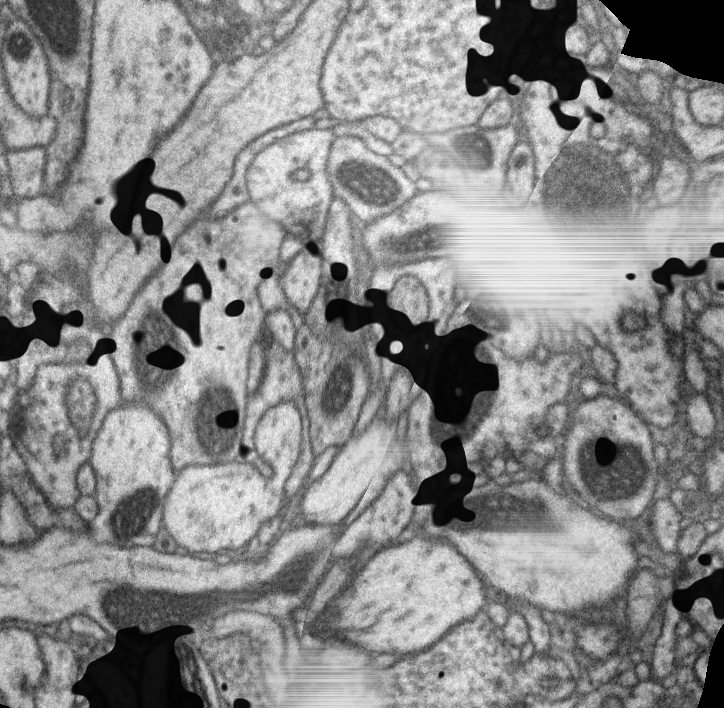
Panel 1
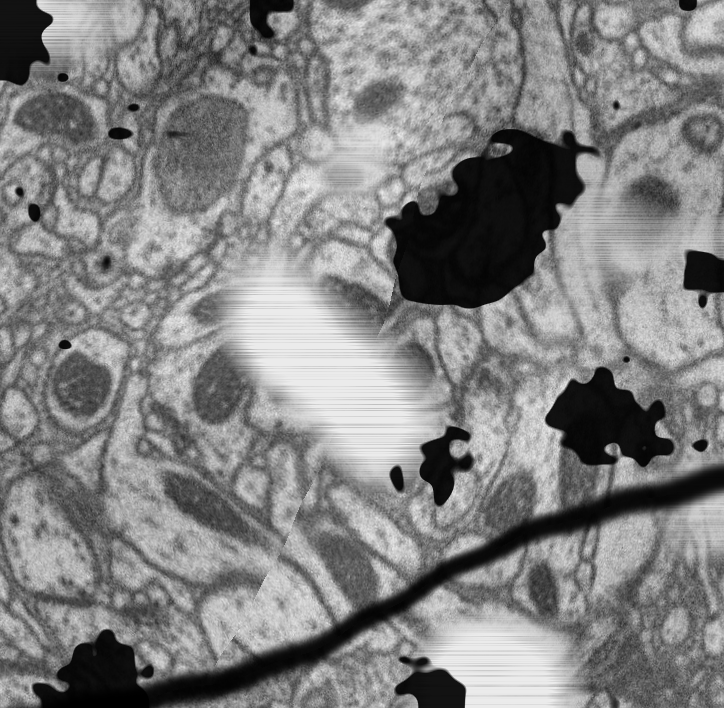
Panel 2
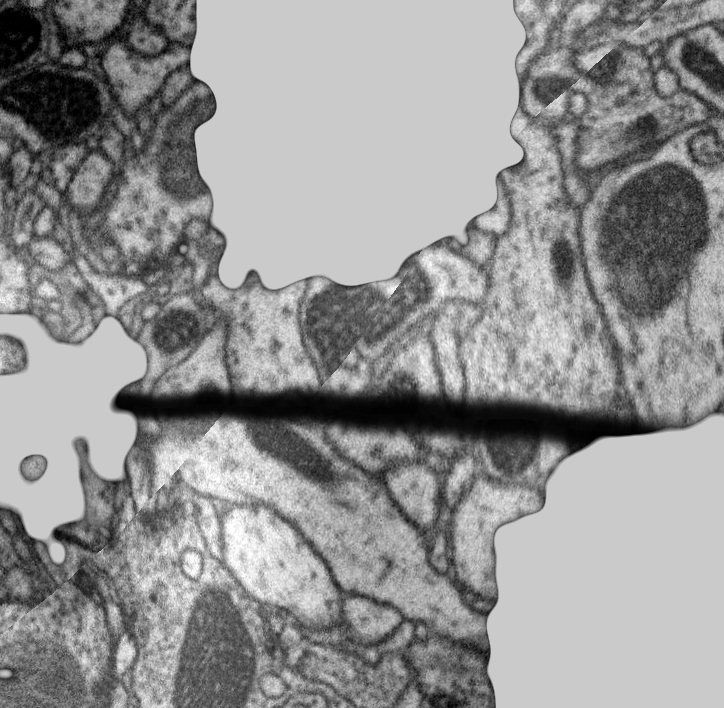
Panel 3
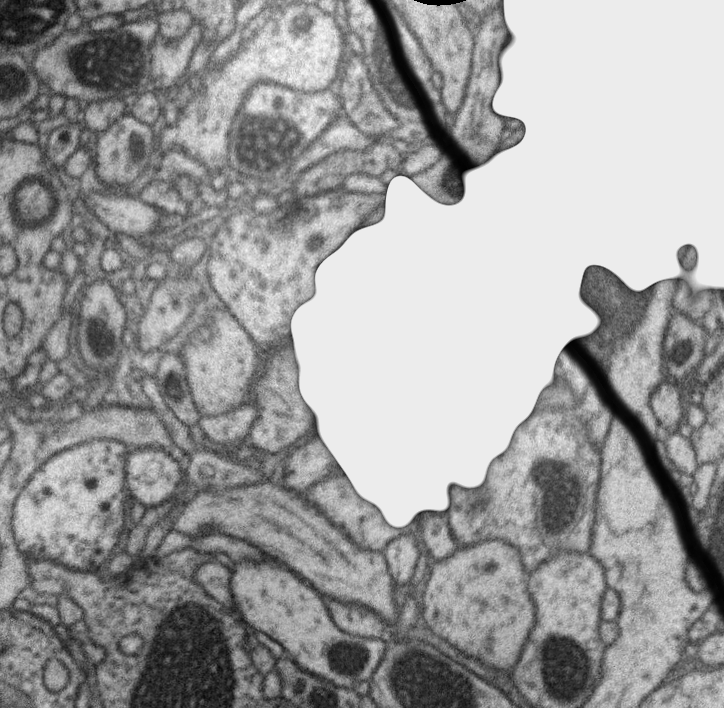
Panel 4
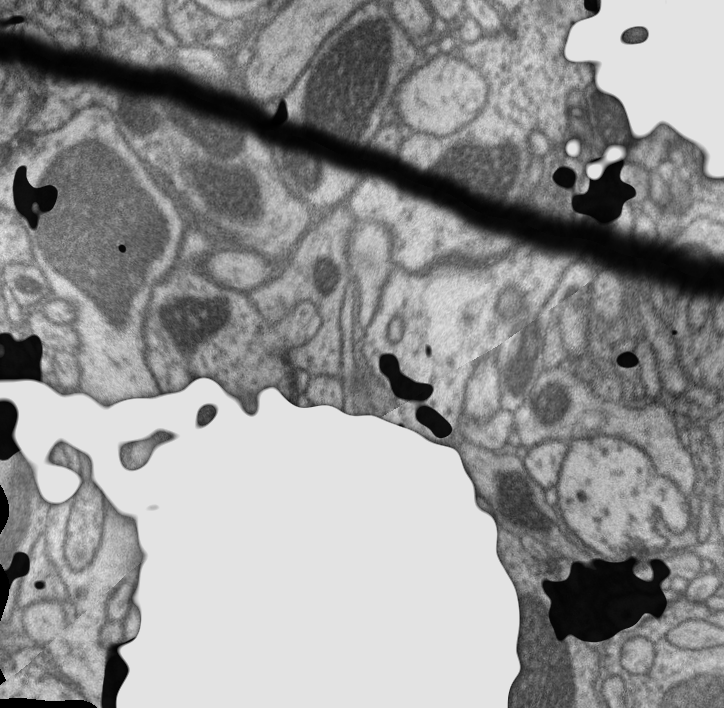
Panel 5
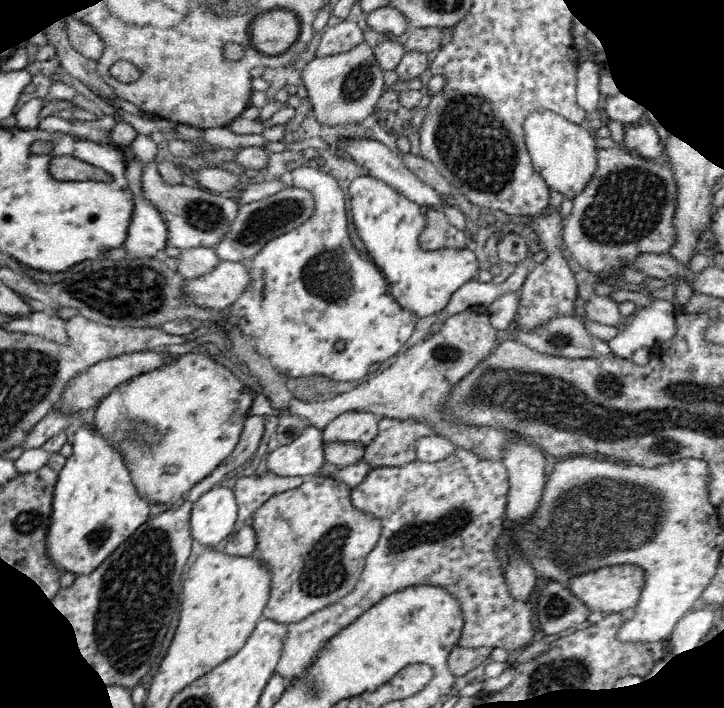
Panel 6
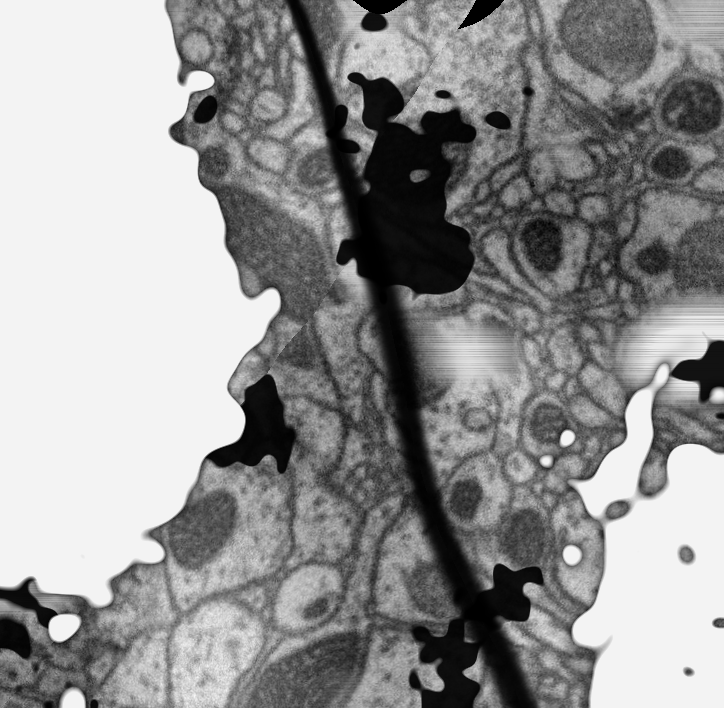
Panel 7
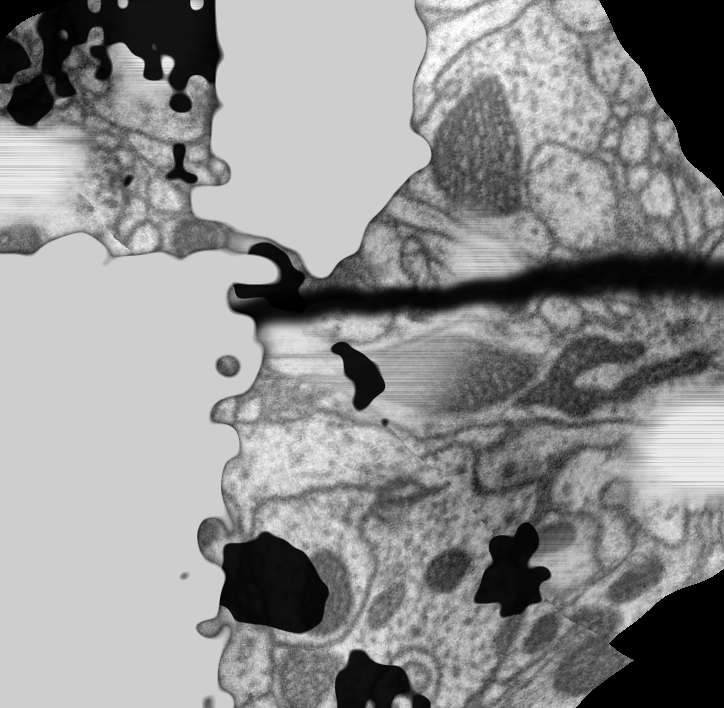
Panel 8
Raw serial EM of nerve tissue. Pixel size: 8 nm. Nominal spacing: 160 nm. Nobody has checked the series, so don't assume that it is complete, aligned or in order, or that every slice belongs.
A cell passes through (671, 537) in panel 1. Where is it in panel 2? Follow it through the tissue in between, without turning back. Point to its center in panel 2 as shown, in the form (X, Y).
(17, 417)

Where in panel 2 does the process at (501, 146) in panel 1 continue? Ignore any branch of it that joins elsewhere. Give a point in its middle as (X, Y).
(205, 383)

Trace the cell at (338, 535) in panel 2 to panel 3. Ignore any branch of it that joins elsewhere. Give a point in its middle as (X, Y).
(221, 448)

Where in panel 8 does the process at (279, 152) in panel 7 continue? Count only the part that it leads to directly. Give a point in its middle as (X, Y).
(560, 311)

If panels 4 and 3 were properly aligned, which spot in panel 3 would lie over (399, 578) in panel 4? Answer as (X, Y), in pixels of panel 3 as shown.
(420, 540)

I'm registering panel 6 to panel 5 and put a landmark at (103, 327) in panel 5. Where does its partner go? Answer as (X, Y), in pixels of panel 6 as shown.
(486, 584)

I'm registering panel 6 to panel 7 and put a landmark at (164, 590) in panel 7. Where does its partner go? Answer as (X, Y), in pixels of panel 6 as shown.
(285, 622)

